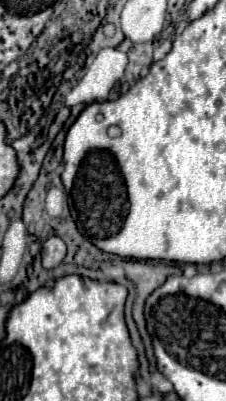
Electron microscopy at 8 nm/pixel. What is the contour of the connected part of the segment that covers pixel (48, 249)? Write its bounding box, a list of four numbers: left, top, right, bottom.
[41,236,65,270]

